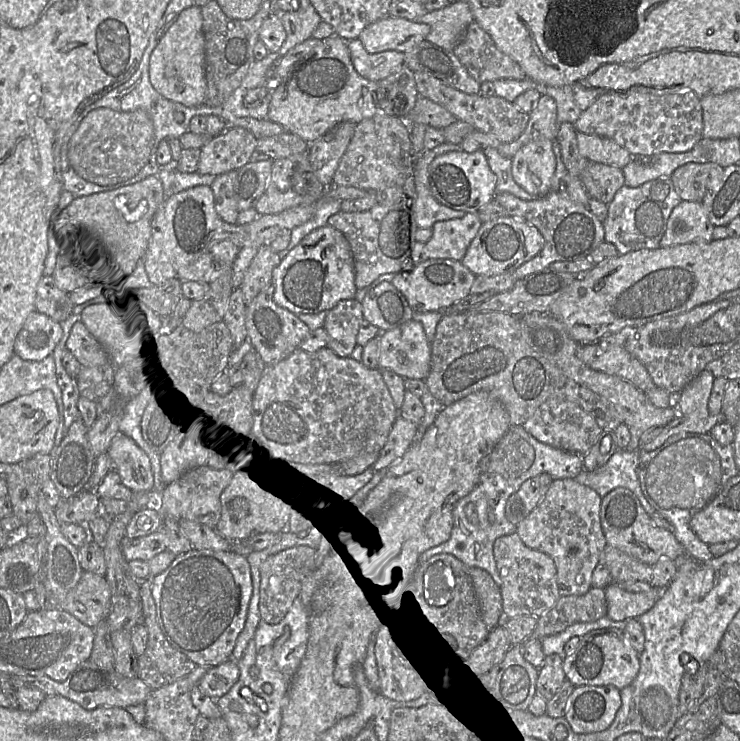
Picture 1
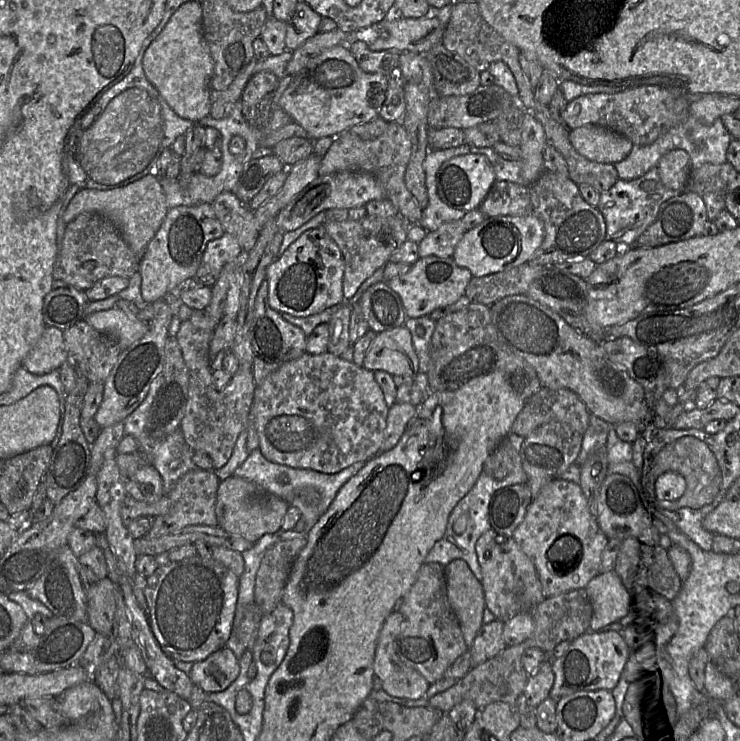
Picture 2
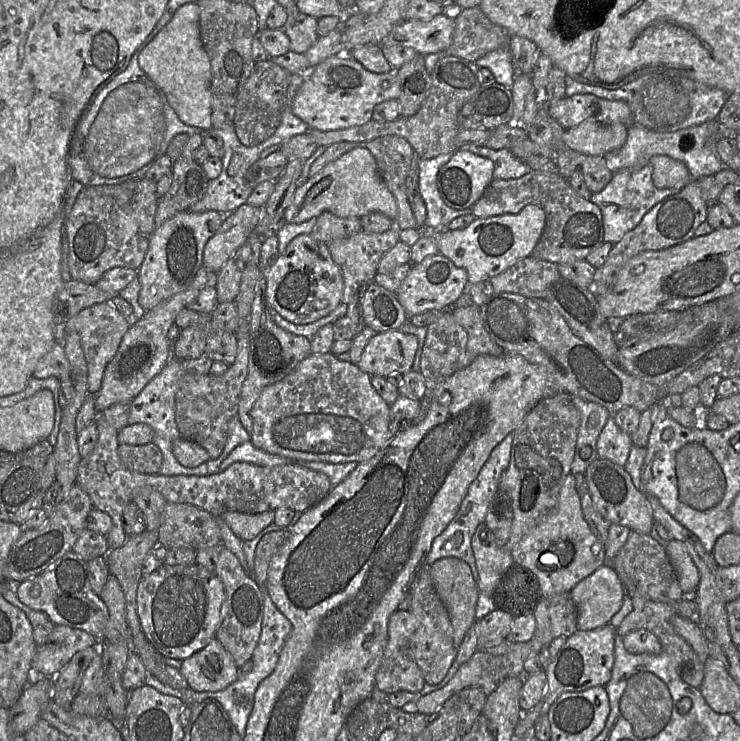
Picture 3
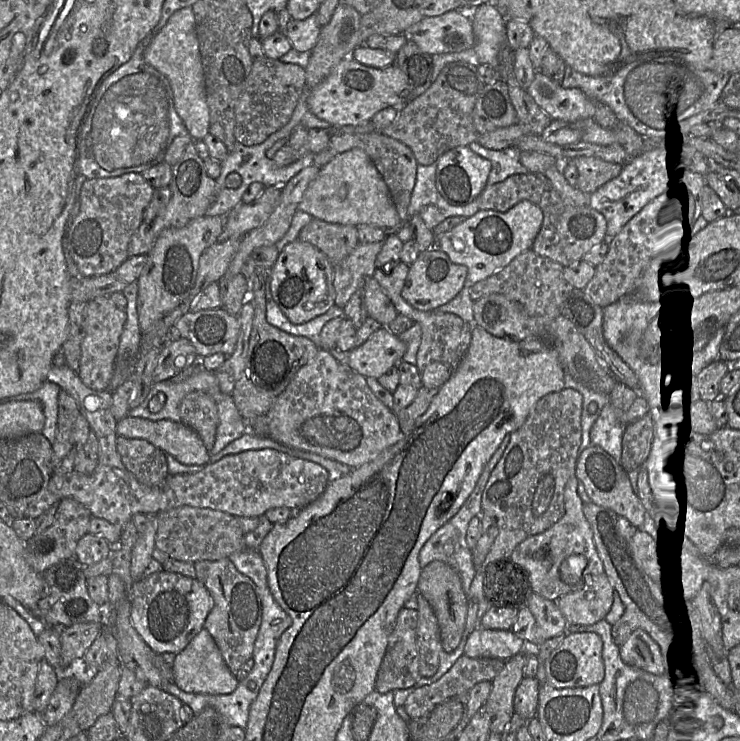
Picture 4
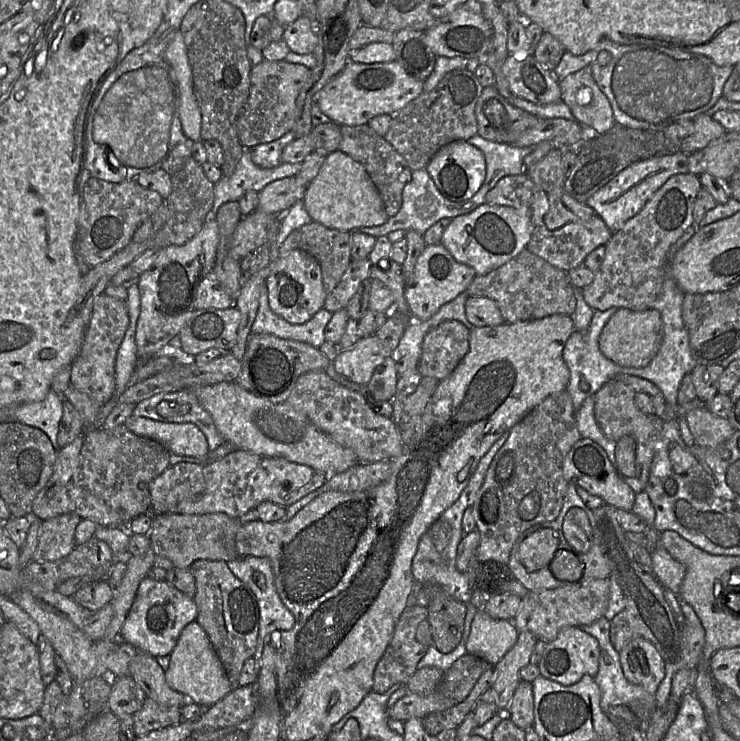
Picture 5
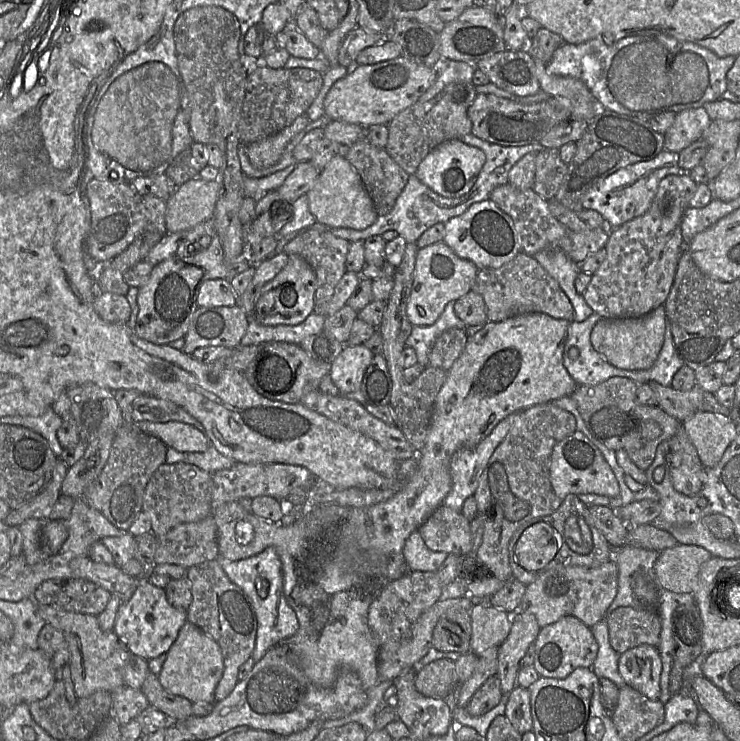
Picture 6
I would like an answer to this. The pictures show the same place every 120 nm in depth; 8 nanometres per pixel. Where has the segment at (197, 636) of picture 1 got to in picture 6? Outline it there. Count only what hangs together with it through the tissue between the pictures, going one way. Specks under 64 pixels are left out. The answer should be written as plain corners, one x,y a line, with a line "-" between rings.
138,580
138,587
132,596
123,601
119,608
113,632
130,654
149,661
167,654
186,622
187,611
173,607
167,600
165,589
156,587
149,581

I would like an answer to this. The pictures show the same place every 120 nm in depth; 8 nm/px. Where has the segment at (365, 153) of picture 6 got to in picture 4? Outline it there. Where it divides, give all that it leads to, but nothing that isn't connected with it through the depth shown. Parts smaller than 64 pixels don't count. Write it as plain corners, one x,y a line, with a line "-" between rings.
334,129
331,131
330,141
326,148
314,156
313,164
318,168
322,168
336,155
352,148
360,148
369,155
389,188
393,203
401,221
408,223
409,218
407,210
411,199
411,193
416,182
418,165
412,150
404,143
386,136
381,132
350,134
338,132
337,129

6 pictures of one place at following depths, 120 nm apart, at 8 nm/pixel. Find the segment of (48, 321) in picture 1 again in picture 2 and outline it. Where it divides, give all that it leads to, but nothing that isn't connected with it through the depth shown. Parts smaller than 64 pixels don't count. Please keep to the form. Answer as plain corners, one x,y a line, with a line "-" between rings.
46,326
22,364
27,371
44,375
59,369
68,360
69,353
64,343
63,331
53,326

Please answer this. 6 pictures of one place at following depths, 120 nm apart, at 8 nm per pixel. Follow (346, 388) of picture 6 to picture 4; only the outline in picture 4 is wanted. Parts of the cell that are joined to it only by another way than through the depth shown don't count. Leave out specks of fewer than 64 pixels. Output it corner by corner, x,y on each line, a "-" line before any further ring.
386,327
374,332
362,345
353,348
348,353
347,365
354,372
364,376
378,379
392,367
396,367
402,360
406,351
406,344
393,335

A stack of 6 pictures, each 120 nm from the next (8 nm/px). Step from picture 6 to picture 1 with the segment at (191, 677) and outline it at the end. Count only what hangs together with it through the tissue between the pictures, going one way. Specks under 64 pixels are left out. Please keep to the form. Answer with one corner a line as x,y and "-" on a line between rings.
230,658
209,668
199,681
198,686
206,695
218,699
230,690
238,680
239,675
240,670
237,661

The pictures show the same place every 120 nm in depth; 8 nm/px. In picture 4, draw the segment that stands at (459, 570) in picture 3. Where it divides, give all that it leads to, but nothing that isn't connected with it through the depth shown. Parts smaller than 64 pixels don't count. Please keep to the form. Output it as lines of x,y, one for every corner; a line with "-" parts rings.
434,561
422,569
418,581
418,593
421,594
433,608
440,628
442,647
445,652
454,651
465,630
468,596
462,588
458,572
441,561

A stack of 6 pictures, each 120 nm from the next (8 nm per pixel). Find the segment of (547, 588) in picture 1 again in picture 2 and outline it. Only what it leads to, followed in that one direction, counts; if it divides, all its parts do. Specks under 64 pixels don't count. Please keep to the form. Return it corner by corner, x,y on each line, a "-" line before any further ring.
491,529
480,536
475,549
483,576
485,604
496,619
506,622
518,614
531,614
546,599
533,561
513,538
504,538

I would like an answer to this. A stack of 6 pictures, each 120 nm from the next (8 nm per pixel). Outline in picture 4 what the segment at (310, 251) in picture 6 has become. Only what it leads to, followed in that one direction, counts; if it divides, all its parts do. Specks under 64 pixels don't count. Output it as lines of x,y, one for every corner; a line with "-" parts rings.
317,218
301,229
298,240
308,242
320,250
333,267
359,244
356,226
329,223

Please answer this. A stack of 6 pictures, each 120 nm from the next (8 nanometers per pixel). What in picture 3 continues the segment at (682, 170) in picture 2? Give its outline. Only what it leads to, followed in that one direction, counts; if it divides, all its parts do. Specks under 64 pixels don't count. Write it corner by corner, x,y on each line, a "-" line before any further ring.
655,155
650,164
653,166
653,183
657,188
673,187
677,192
692,180
687,166
670,156

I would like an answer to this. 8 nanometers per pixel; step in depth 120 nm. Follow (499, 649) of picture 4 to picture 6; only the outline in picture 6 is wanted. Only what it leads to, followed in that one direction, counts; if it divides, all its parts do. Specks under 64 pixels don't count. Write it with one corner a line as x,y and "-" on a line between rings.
473,605
470,612
470,652
480,656
487,649
499,647
508,637
512,616
492,605

